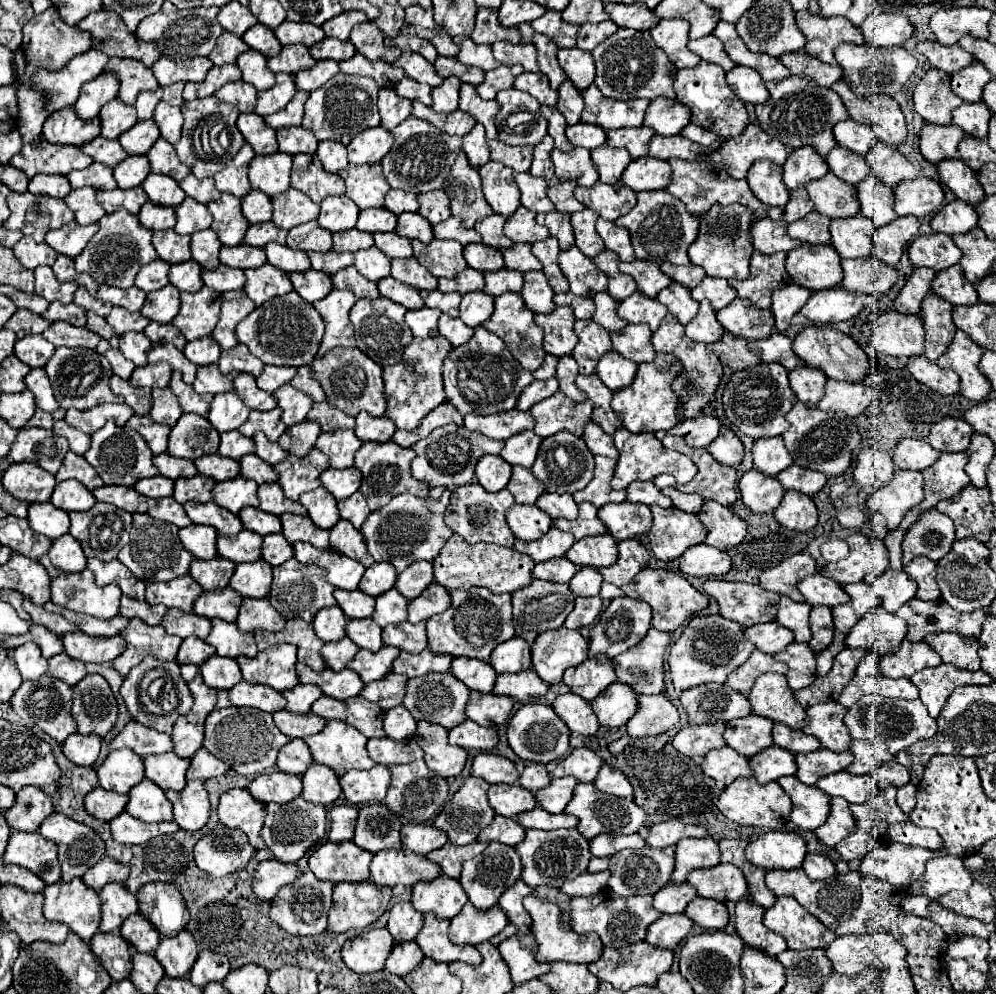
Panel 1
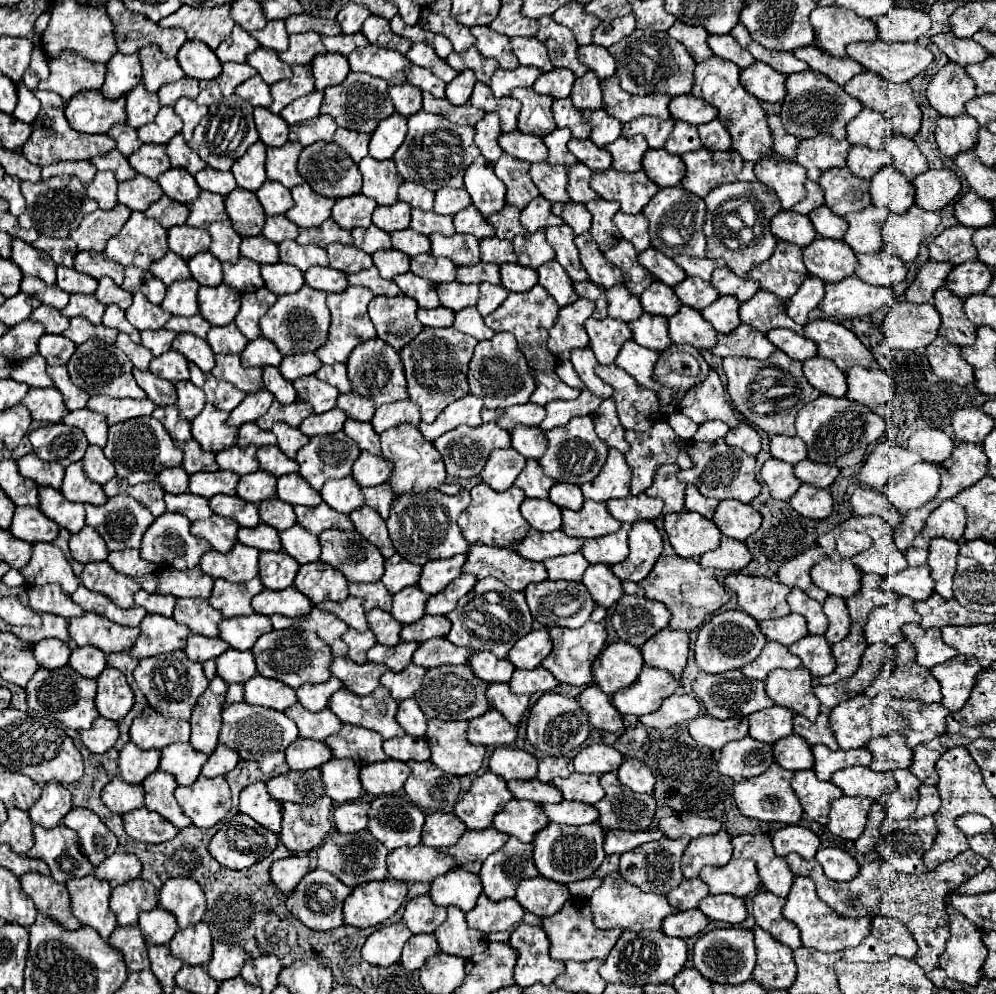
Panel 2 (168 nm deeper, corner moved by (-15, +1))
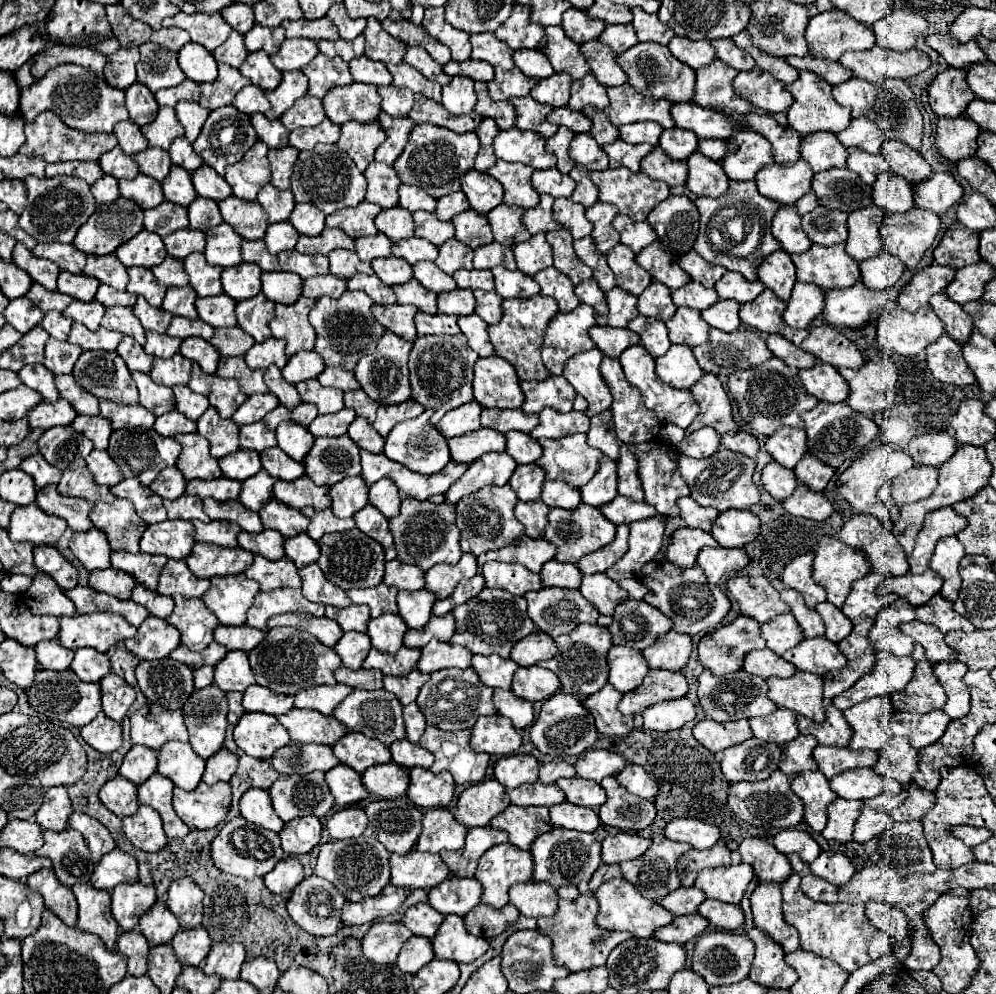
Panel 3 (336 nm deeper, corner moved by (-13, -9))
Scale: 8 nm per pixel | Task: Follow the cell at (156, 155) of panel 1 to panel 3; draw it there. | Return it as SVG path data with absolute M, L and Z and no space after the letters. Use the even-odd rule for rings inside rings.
M182 136L182 138L176 138L170 146L170 158L174 164L186 168L188 172L194 172L196 168L202 166L202 158L192 150L192 144Z

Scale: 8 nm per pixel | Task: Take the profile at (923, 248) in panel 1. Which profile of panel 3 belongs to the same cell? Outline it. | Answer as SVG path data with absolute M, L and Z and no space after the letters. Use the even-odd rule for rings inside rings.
M960 222L948 226L940 244L934 248L934 260L942 266L962 268L980 262L978 256L978 232L966 228Z

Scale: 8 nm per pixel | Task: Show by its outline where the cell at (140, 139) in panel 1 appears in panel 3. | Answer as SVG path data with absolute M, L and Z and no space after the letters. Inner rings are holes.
M160 108L156 120L150 122L148 126L142 126L142 134L146 136L150 146L160 146L164 150L168 150L174 138L184 136L182 124L176 118L174 108Z

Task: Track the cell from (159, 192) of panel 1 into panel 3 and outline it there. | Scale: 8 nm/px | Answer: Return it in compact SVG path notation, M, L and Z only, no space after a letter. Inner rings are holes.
M172 166L166 180L162 180L162 188L166 200L180 206L188 206L198 196L192 186L190 172L186 172L182 166Z

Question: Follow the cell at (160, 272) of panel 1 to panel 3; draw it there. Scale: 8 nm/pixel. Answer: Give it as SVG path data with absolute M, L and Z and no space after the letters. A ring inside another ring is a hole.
M166 256L162 264L152 268L152 272L160 284L166 284L166 286L186 286L188 284L184 262L174 260L174 256Z

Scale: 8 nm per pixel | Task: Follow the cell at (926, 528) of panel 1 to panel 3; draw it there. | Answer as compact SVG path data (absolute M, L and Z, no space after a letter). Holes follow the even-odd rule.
M940 508L938 512L930 512L930 516L926 516L922 532L916 538L916 546L912 556L908 558L910 564L910 572L912 574L922 574L928 570L930 564L930 556L934 552L934 546L940 538L944 536L952 536L958 534L960 530L966 528L966 518L958 512L954 512L954 508Z

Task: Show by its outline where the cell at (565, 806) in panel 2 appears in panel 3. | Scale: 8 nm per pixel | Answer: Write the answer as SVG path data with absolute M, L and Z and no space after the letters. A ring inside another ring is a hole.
M568 800L550 808L550 818L554 826L568 828L568 830L580 830L580 832L594 832L600 826L598 814L592 808L586 806L574 806Z

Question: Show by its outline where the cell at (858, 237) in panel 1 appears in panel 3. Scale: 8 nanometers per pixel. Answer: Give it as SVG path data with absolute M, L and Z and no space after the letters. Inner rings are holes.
M876 204L850 212L846 252L854 260L862 262L878 256L884 250L884 240L880 236L880 224L884 216L886 212L882 212L882 208L878 208Z

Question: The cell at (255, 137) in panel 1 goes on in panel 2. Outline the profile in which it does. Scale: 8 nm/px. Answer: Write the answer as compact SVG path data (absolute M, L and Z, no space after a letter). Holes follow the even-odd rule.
M254 108L254 122L266 146L284 146L288 142L288 124L268 108Z

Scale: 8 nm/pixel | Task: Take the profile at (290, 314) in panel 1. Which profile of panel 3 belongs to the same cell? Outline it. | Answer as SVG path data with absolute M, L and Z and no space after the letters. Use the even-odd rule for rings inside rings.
M300 296L294 304L276 304L276 318L270 322L270 330L274 338L284 338L286 354L292 356L300 350L314 350L314 328L310 326L308 314L314 308L316 300Z

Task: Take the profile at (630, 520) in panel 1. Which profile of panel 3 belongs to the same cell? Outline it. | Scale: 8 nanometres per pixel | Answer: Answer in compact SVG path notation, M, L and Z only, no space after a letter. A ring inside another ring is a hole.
M616 496L610 504L604 504L604 506L600 508L600 512L602 512L610 522L614 522L616 526L618 526L618 524L632 524L632 522L636 522L636 520L646 520L646 518L650 518L650 516L656 514L656 510L650 508L650 504L626 500L624 496Z

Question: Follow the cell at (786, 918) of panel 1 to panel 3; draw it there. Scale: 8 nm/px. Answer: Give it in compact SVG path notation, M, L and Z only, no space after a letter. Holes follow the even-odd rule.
M792 872L782 884L782 910L784 920L800 932L800 946L806 952L814 952L822 958L828 958L846 972L854 972L860 966L878 960L892 948L890 936L878 932L878 928L874 928L866 920L864 904L814 902L800 890L800 876L796 872Z

